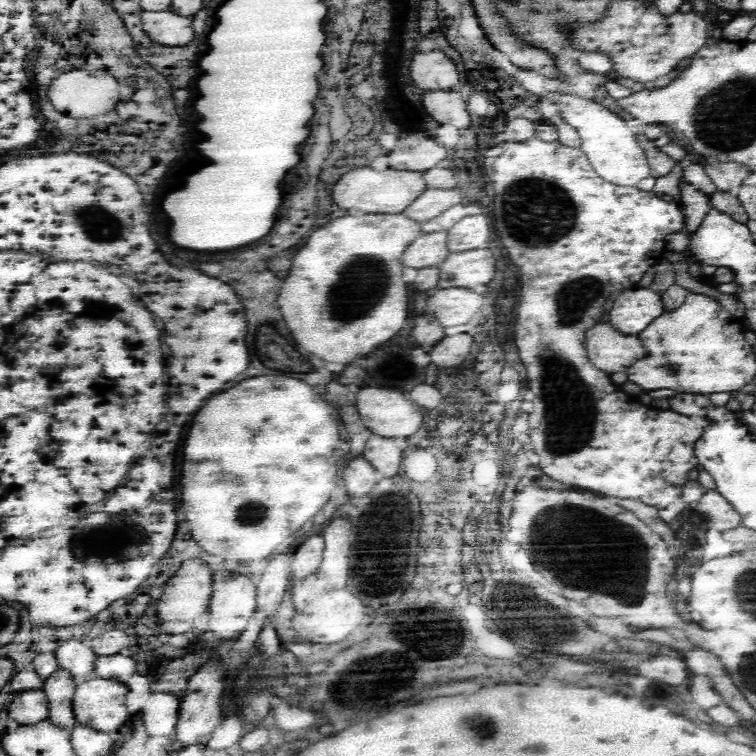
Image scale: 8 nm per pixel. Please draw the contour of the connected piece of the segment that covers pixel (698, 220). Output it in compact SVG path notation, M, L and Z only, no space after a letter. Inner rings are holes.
M680 180L680 196L682 196L680 208L682 208L684 220L686 220L684 232L694 234L710 212L710 198L706 194L698 192L692 184L688 184L684 180Z

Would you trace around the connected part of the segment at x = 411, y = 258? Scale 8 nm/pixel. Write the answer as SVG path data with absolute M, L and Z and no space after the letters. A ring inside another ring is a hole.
M432 232L418 236L402 256L402 264L410 268L438 268L448 258L448 232Z

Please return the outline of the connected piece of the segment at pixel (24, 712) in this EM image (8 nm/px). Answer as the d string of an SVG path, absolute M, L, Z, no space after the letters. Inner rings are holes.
M34 688L16 696L10 704L10 718L18 724L36 724L44 718L50 718L50 702L44 690Z

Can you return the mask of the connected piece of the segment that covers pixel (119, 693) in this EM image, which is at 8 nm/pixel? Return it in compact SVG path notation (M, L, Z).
M92 678L76 686L72 710L80 726L88 726L106 734L128 732L130 712L126 708L128 688L108 678Z

